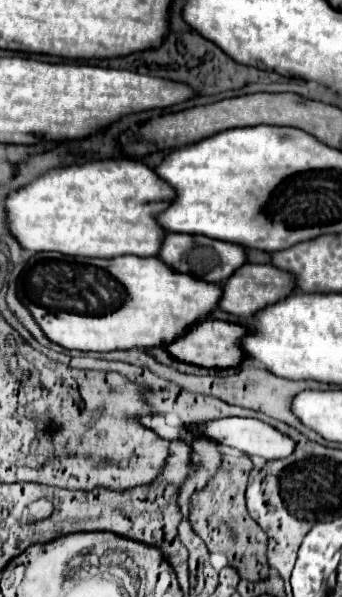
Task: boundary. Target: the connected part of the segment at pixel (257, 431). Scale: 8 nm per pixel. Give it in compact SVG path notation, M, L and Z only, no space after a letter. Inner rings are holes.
M224 418L208 422L204 432L222 446L238 448L264 460L288 458L296 448L296 442L290 436L254 418Z

